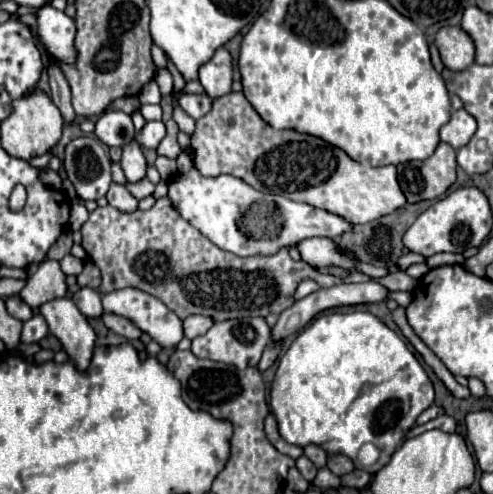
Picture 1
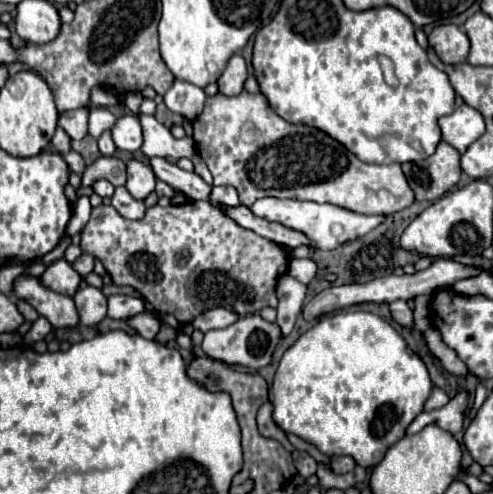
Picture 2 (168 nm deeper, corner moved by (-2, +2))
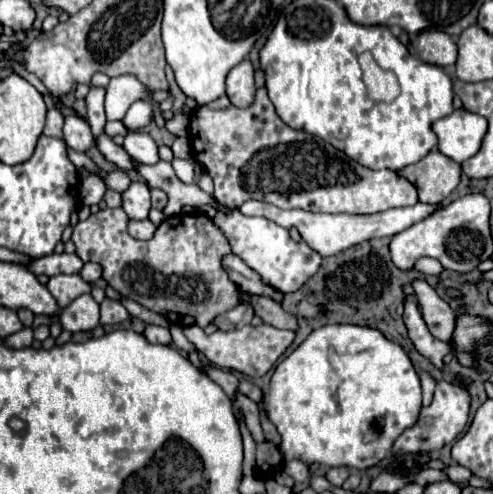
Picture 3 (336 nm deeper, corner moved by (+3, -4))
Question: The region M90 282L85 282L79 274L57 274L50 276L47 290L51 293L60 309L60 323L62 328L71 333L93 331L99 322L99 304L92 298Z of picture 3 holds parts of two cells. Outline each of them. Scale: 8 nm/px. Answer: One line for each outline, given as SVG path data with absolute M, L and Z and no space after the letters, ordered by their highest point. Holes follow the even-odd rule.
M57 274L50 276L47 290L51 293L59 309L63 309L73 303L78 296L89 294L92 292L90 282L85 282L79 274Z
M91 293L78 296L69 306L60 309L61 326L71 333L93 331L100 324L99 311L99 304Z

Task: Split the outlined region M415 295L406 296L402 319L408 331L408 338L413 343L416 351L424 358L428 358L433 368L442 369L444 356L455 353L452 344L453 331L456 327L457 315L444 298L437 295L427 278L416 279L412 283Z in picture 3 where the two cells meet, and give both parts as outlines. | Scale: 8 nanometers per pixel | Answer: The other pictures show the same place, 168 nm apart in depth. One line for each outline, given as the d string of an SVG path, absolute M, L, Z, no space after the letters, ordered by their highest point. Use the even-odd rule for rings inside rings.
M427 278L414 280L412 288L431 335L441 342L452 343L457 315L450 304L437 295Z
M406 296L404 300L404 310L402 319L408 331L408 338L413 343L416 351L424 358L428 358L433 368L442 369L444 366L444 356L455 353L452 343L441 342L429 332L416 297Z

